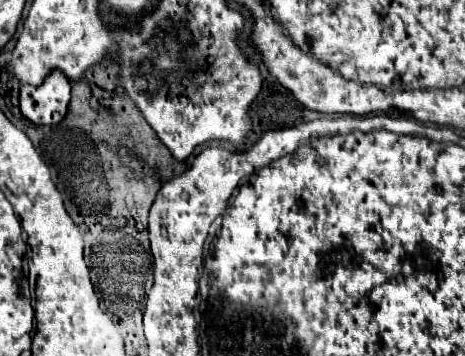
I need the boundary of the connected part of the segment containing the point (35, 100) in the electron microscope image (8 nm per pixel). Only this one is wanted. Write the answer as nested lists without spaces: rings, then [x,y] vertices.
[[[54,70],[42,86],[22,86],[20,90],[20,110],[34,124],[58,124],[68,112],[68,102],[70,82],[58,70]]]

